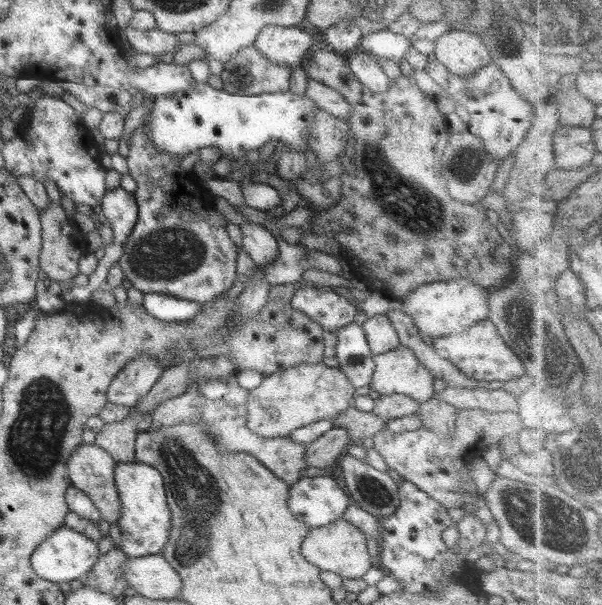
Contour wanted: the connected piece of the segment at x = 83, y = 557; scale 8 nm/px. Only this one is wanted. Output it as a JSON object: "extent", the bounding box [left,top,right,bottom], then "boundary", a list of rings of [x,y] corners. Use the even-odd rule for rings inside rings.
{"extent":[30,525,101,584],"boundary":[[[64,525],[52,531],[35,548],[30,555],[30,566],[39,577],[59,584],[83,577],[95,565],[100,555],[101,551],[99,551],[96,541]]]}

